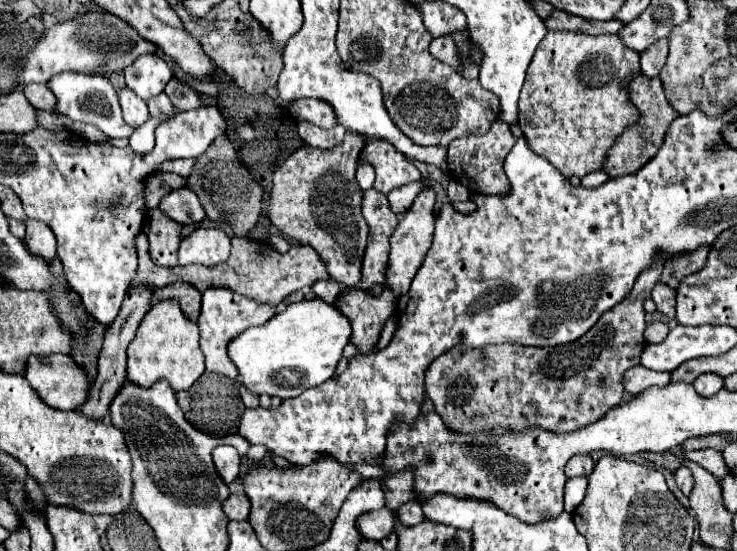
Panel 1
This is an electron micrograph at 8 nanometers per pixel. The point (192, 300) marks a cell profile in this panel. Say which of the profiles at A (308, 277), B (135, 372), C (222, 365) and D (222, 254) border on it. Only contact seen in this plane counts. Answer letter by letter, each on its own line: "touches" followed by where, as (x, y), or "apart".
A: touches (182, 281)
B: touches (179, 306)
C: touches (201, 306)
D: apart

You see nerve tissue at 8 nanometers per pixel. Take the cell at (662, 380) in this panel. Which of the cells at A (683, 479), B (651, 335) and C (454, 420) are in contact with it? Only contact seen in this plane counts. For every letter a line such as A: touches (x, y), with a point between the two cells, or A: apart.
A: apart
B: apart
C: touches (622, 378)

